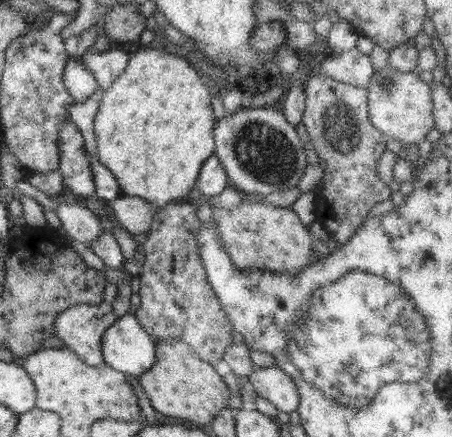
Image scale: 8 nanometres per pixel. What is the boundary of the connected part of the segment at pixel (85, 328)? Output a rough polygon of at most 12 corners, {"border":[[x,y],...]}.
{"border":[[77,304],[58,314],[54,336],[90,367],[105,364],[102,334],[112,305]]}

